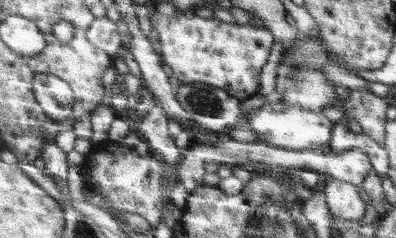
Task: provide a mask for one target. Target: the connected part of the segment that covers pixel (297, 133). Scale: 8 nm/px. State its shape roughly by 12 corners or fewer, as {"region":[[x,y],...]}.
{"region":[[264,105],[248,125],[268,145],[326,148],[333,123],[317,111]]}

